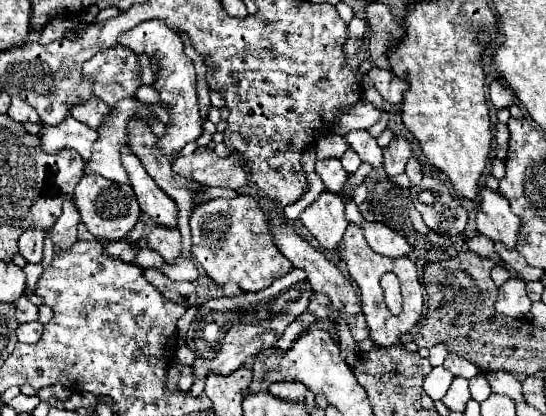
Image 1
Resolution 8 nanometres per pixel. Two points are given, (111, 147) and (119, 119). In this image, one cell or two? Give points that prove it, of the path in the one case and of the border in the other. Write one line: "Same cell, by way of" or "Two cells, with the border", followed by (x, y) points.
Same cell, by way of (114, 134)

